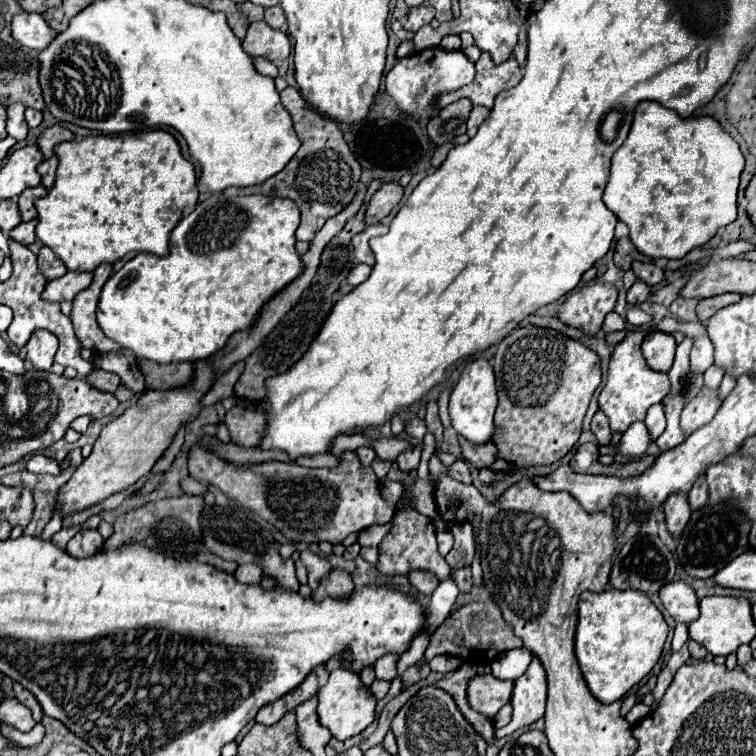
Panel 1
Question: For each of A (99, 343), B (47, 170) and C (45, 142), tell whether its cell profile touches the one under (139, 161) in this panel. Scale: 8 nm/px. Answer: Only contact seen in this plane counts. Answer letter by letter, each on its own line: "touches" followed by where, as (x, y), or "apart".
A: touches (100, 264)
B: touches (55, 172)
C: touches (54, 146)

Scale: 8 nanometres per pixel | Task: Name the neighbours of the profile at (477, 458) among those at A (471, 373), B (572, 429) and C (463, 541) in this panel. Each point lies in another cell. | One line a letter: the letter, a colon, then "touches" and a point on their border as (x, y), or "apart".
A: touches (473, 442)
B: touches (496, 448)
C: apart

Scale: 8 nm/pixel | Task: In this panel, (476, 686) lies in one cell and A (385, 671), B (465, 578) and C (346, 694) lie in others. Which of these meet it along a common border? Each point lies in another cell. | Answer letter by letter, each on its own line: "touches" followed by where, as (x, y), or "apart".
A: apart
B: apart
C: apart

